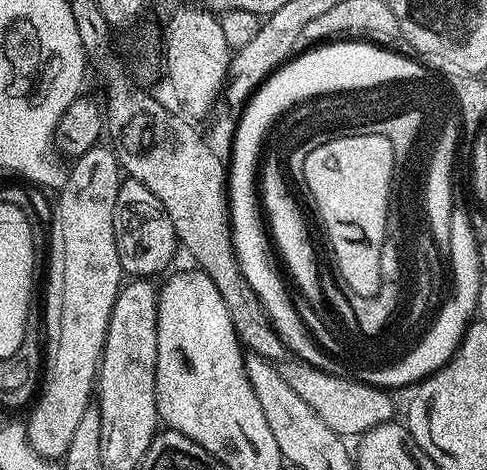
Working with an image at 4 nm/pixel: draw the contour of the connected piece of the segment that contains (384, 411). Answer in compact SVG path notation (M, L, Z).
M298 360L288 361L281 373L289 388L293 388L293 392L297 392L297 396L301 396L301 400L305 400L305 404L309 404L309 408L313 408L313 412L317 412L317 416L338 434L361 436L366 430L377 428L396 417L395 402L386 389L359 382L350 376L326 374Z

